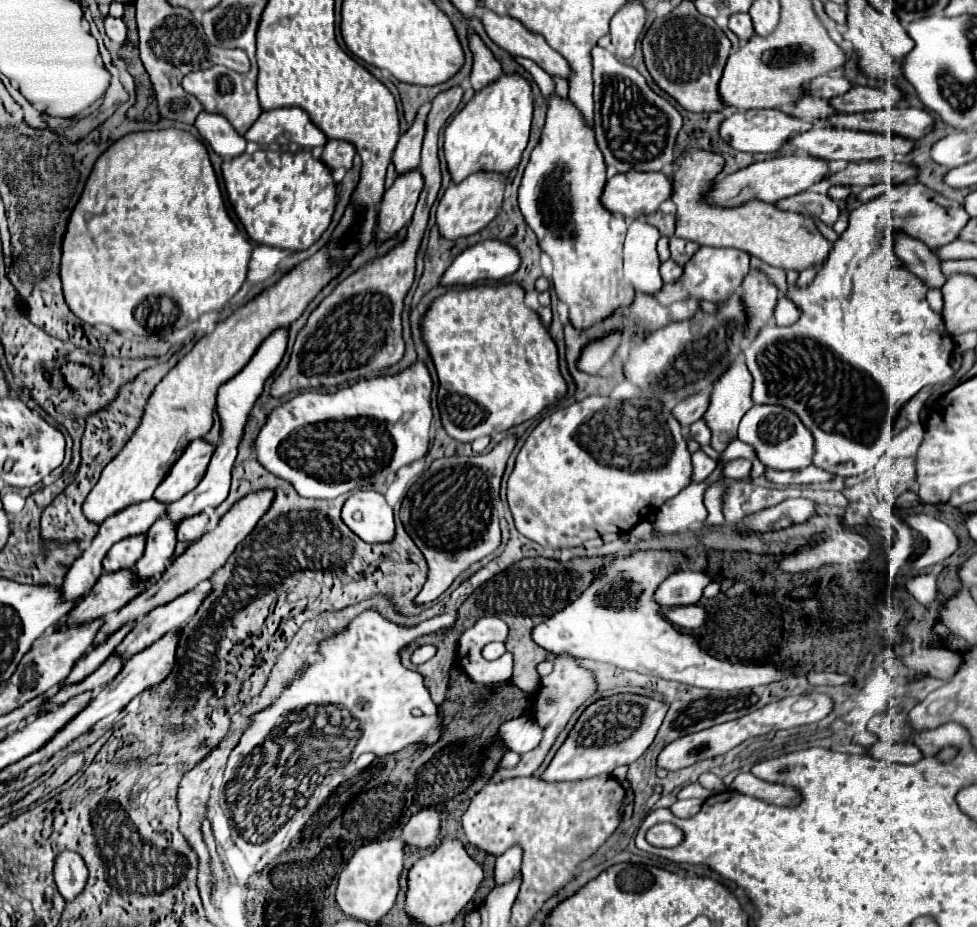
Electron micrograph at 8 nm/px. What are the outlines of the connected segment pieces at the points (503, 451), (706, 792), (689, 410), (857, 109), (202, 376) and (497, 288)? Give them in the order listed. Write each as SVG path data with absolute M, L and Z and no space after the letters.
M508 437L486 455L436 459L408 489L398 515L430 567L428 581L418 593L416 603L438 599L462 571L496 551L500 545L496 505L500 501L500 481L514 443L516 439Z
M690 783L690 785L686 785L684 789L680 790L680 793L678 793L678 800L698 798L704 801L704 799L708 799L710 795L714 795L710 789L702 787L700 783Z
M696 393L696 395L690 395L686 399L682 399L674 409L674 417L680 421L682 427L688 427L692 425L694 421L702 419L706 409L710 405L710 395L708 393Z
M890 85L890 91L878 91L870 87L852 87L848 93L828 99L830 107L840 113L864 113L875 111L882 107L894 107L902 99L902 93Z
M320 249L310 259L298 263L274 287L236 309L228 319L220 321L210 335L204 335L188 355L184 355L168 375L156 385L154 395L146 403L142 421L122 451L104 467L92 493L86 497L82 511L94 523L118 513L126 505L150 499L154 489L166 477L172 463L182 455L182 449L198 437L204 437L214 421L216 393L220 385L230 381L252 359L260 343L276 329L286 329L296 321L306 305L326 287L338 273L340 265L330 265L326 251Z
M516 283L478 285L462 291L452 289L438 297L422 319L422 335L440 379L438 409L442 425L456 441L472 443L478 437L508 431L510 427L532 419L568 393L566 379L558 365L556 343L542 325L540 315L524 303L524 295L526 291Z

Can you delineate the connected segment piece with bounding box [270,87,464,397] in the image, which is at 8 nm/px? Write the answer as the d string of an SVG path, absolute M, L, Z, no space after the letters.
M450 87L438 93L432 101L432 109L426 119L426 137L424 137L422 163L420 163L420 171L424 175L424 189L420 193L420 201L414 211L412 223L408 225L404 241L394 245L386 255L360 265L352 275L340 281L336 289L310 313L306 325L300 329L294 341L290 363L278 375L278 379L274 379L270 387L270 393L274 397L282 397L298 389L334 387L348 381L356 381L388 365L394 365L396 361L402 359L404 297L412 287L416 271L416 255L424 239L430 207L436 201L442 183L440 161L438 161L438 133L442 125L448 121L448 117L458 109L462 93L464 93L462 87Z

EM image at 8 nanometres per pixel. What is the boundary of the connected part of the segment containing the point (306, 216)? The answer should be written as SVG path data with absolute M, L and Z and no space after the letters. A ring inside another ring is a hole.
M258 149L254 155L242 153L234 159L226 159L222 163L222 177L226 185L228 199L244 225L246 233L251 241L272 245L280 249L308 249L312 243L320 239L320 235L328 229L334 213L336 203L336 183L332 179L330 167L326 163L312 157L310 151L270 151L270 149Z

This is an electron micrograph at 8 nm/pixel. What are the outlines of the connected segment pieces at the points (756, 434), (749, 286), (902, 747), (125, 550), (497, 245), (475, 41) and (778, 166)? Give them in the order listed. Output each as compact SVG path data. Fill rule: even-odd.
M754 405L740 421L738 439L752 445L758 459L776 471L802 469L812 465L814 459L814 439L806 425L798 419L796 413L782 405Z
M748 273L742 283L742 301L750 315L748 333L756 333L774 313L778 289L762 273Z
M880 741L880 743L872 745L868 751L874 759L884 759L890 763L914 765L916 761L922 759L922 751L910 743L884 743L884 741Z
M146 533L138 537L124 537L118 541L118 545L112 545L112 549L106 553L102 565L106 571L120 571L120 569L132 569L138 559L144 553L146 545Z
M484 241L460 253L444 271L440 285L468 285L484 279L504 279L520 265L520 255L514 247L502 241Z
M474 31L468 33L468 47L474 57L472 71L470 71L470 83L476 91L480 91L490 81L494 81L502 73L502 69L500 69L498 59L492 55L492 51L486 47L486 43L480 39L478 33Z
M790 155L790 157L772 157L766 161L758 161L746 169L740 169L724 179L718 179L718 189L714 189L714 201L718 205L742 205L742 201L750 201L750 197L758 197L758 201L770 201L772 205L784 197L792 197L796 193L806 191L828 175L828 165L822 159L810 155Z

